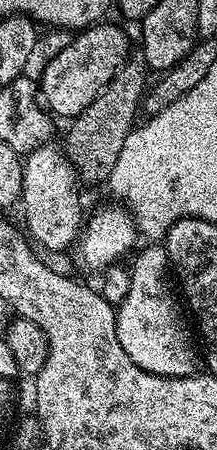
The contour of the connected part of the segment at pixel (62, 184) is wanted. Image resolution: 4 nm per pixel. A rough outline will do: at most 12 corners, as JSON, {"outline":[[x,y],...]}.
{"outline":[[56,144],[23,159],[23,227],[64,250],[82,234],[81,183]]}

